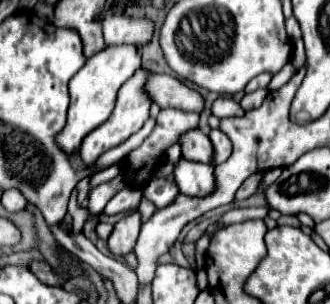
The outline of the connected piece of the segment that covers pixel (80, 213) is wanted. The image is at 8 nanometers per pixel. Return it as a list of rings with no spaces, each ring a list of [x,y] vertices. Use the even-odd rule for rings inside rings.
[[[76,191],[72,193],[72,197],[70,197],[68,202],[68,213],[72,215],[73,218],[73,231],[74,233],[82,232],[83,225],[87,217],[90,215],[90,212],[87,208],[81,208],[77,204],[76,199]]]

